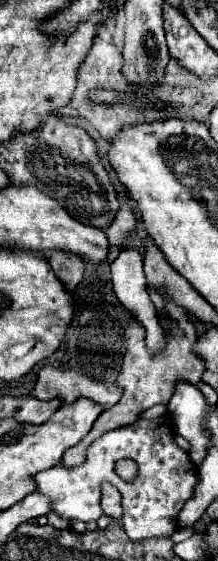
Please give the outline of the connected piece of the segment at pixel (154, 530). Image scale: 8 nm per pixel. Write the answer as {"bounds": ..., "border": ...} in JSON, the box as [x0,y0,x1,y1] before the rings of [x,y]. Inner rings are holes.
{"bounds":[34,416,196,540],"border":[[[166,416],[152,419],[150,422],[152,424],[147,426],[147,419],[141,418],[130,428],[126,426],[106,432],[88,448],[86,462],[82,466],[64,468],[62,464],[56,464],[54,468],[38,472],[34,476],[34,482],[38,484],[38,492],[50,498],[52,512],[56,512],[66,520],[82,520],[82,522],[98,520],[104,514],[100,506],[102,498],[100,488],[104,482],[110,482],[122,494],[122,508],[124,508],[122,524],[130,540],[172,538],[174,532],[178,530],[178,512],[182,510],[184,502],[194,494],[196,472],[188,452],[174,442],[174,432],[166,432],[164,428],[154,430],[161,423],[170,425],[170,418]],[[120,458],[134,458],[134,462],[138,464],[136,480],[124,482],[114,472],[114,464]],[[180,468],[182,468],[182,478],[180,478]]]}

